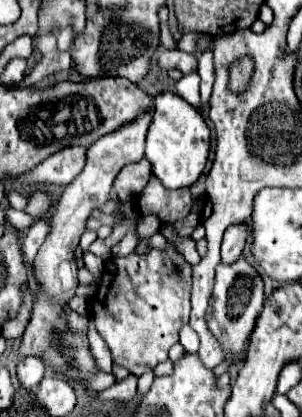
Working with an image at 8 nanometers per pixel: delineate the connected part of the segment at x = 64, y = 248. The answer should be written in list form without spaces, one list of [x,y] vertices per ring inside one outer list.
[[[144,110],[136,120],[130,120],[122,124],[118,130],[102,136],[98,142],[94,142],[88,152],[86,152],[86,166],[80,172],[80,176],[70,182],[62,196],[58,198],[58,204],[54,208],[54,214],[48,218],[42,218],[48,222],[50,232],[48,240],[44,240],[38,256],[36,256],[36,280],[40,284],[40,298],[36,300],[32,308],[32,318],[30,324],[22,336],[20,344],[20,356],[40,356],[44,362],[48,362],[56,372],[66,374],[70,380],[82,380],[84,384],[92,386],[94,390],[102,392],[114,384],[112,374],[98,372],[94,366],[94,358],[88,350],[86,344],[80,342],[76,334],[70,332],[70,328],[64,322],[64,304],[70,302],[74,296],[74,290],[78,286],[78,266],[76,266],[76,248],[82,232],[86,230],[86,220],[92,210],[100,208],[106,204],[110,192],[112,192],[112,182],[120,168],[132,162],[140,162],[144,156],[144,138],[146,130],[152,122],[154,110]]]

